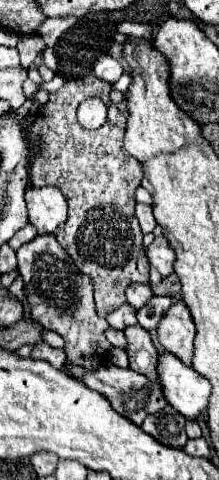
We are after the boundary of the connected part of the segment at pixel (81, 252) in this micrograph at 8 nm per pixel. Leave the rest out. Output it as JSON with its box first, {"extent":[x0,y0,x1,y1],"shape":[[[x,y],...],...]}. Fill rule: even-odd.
{"extent":[26,76,150,318],"shape":[[[84,76],[78,80],[68,80],[62,90],[50,94],[48,104],[38,112],[30,128],[26,130],[26,140],[32,144],[32,158],[30,158],[30,186],[56,186],[62,190],[64,198],[68,200],[68,220],[64,226],[60,226],[60,232],[56,234],[56,240],[64,246],[64,250],[72,256],[78,270],[82,270],[86,276],[90,276],[94,284],[94,300],[96,310],[102,318],[106,318],[110,312],[126,304],[124,288],[134,282],[148,282],[150,264],[146,258],[146,250],[142,246],[142,230],[138,226],[138,220],[134,216],[134,190],[140,186],[142,170],[140,162],[134,160],[124,148],[124,132],[126,132],[126,112],[120,112],[110,102],[110,84],[102,82],[96,76]],[[90,96],[98,96],[108,106],[108,120],[98,130],[86,130],[76,120],[76,102],[82,102]]]}

